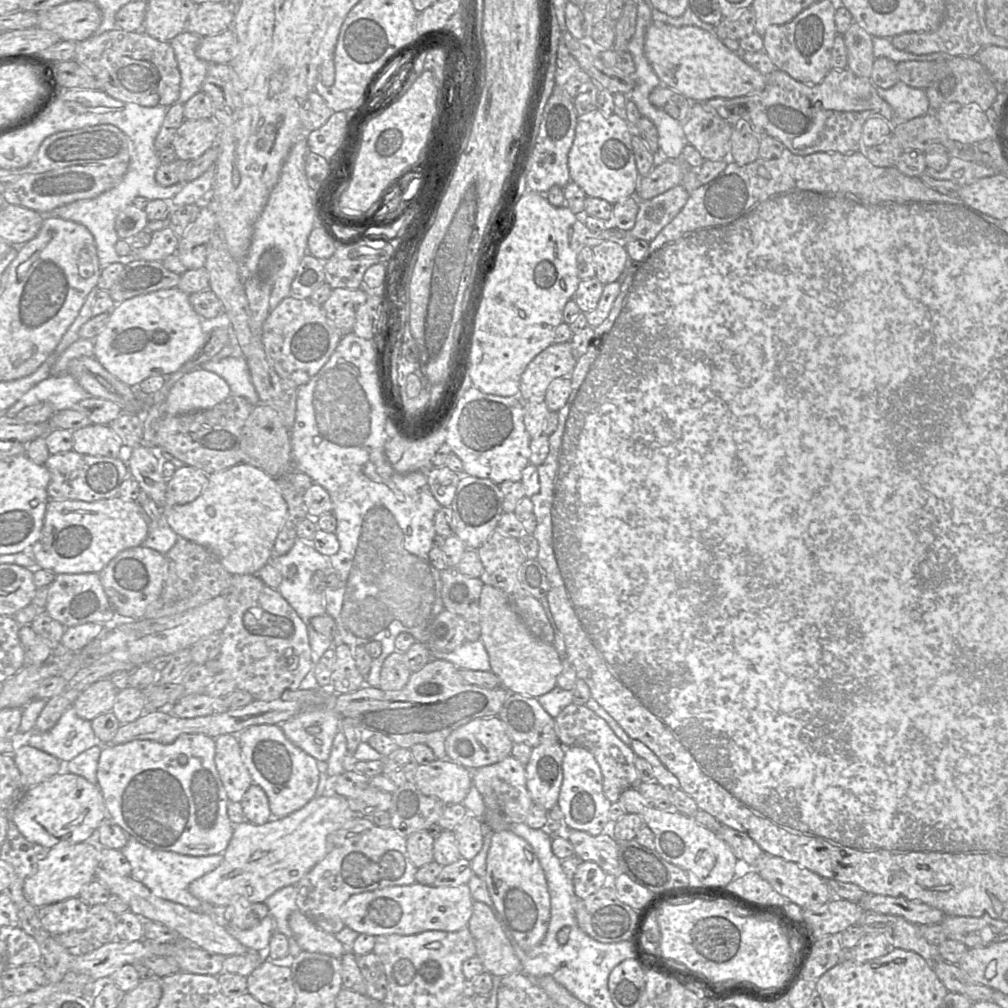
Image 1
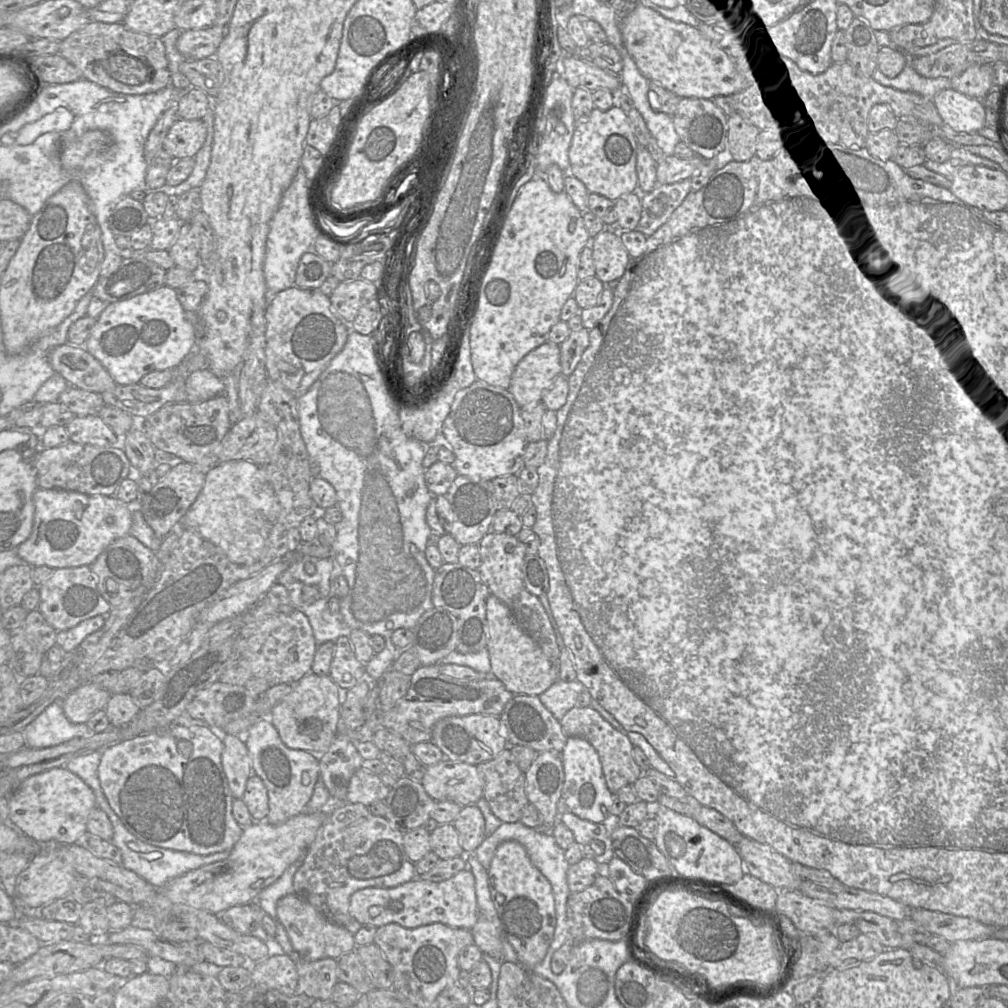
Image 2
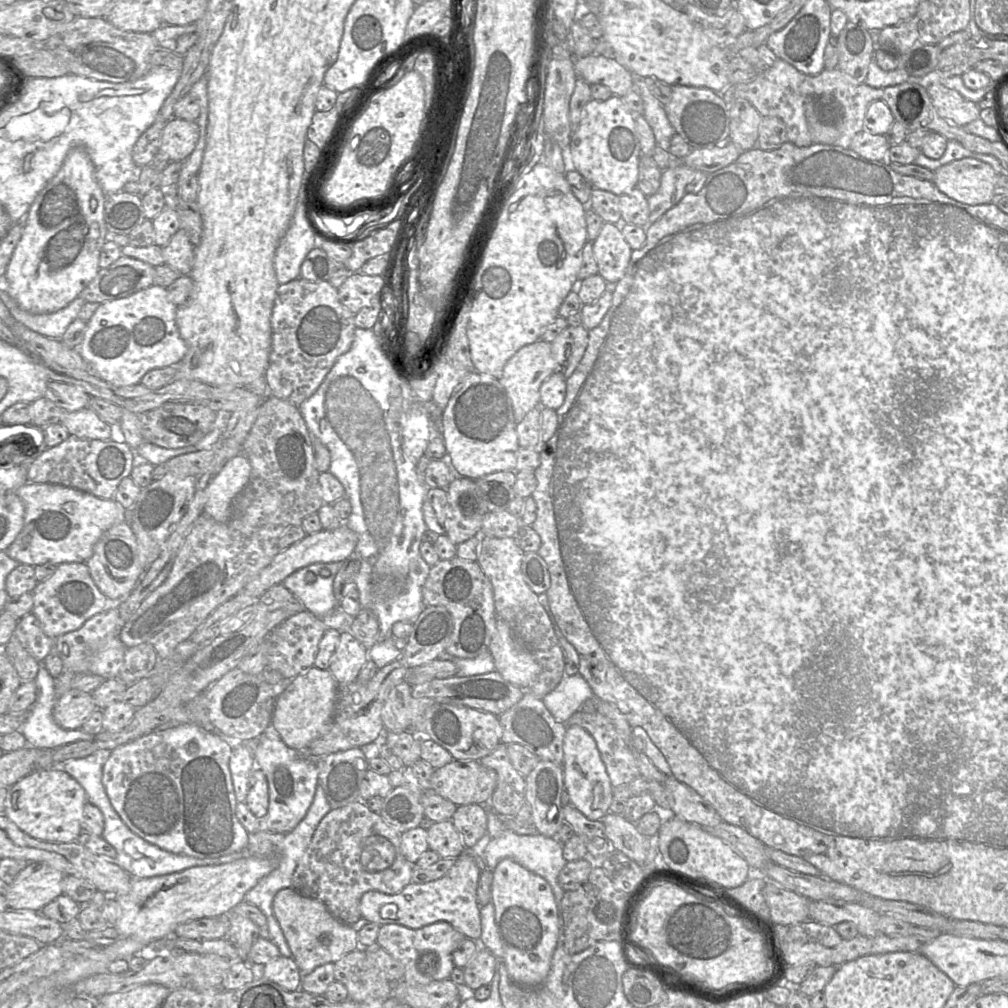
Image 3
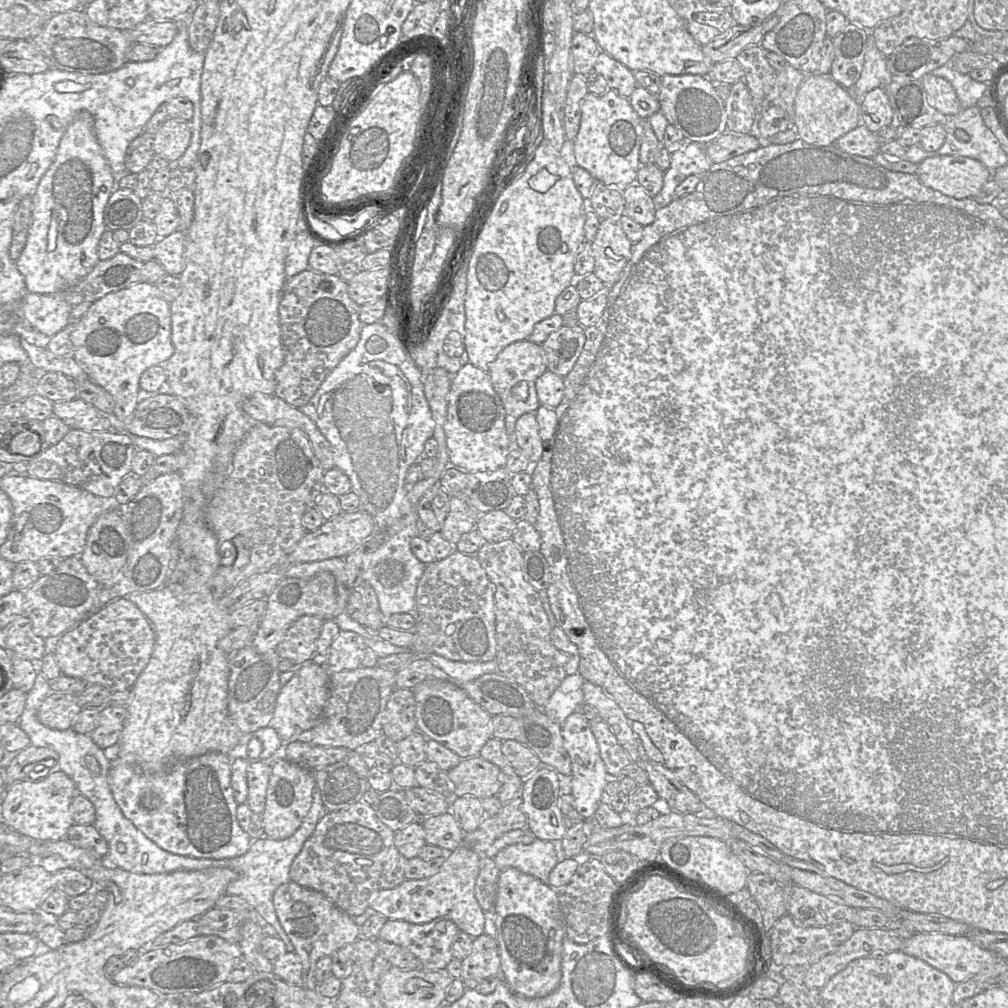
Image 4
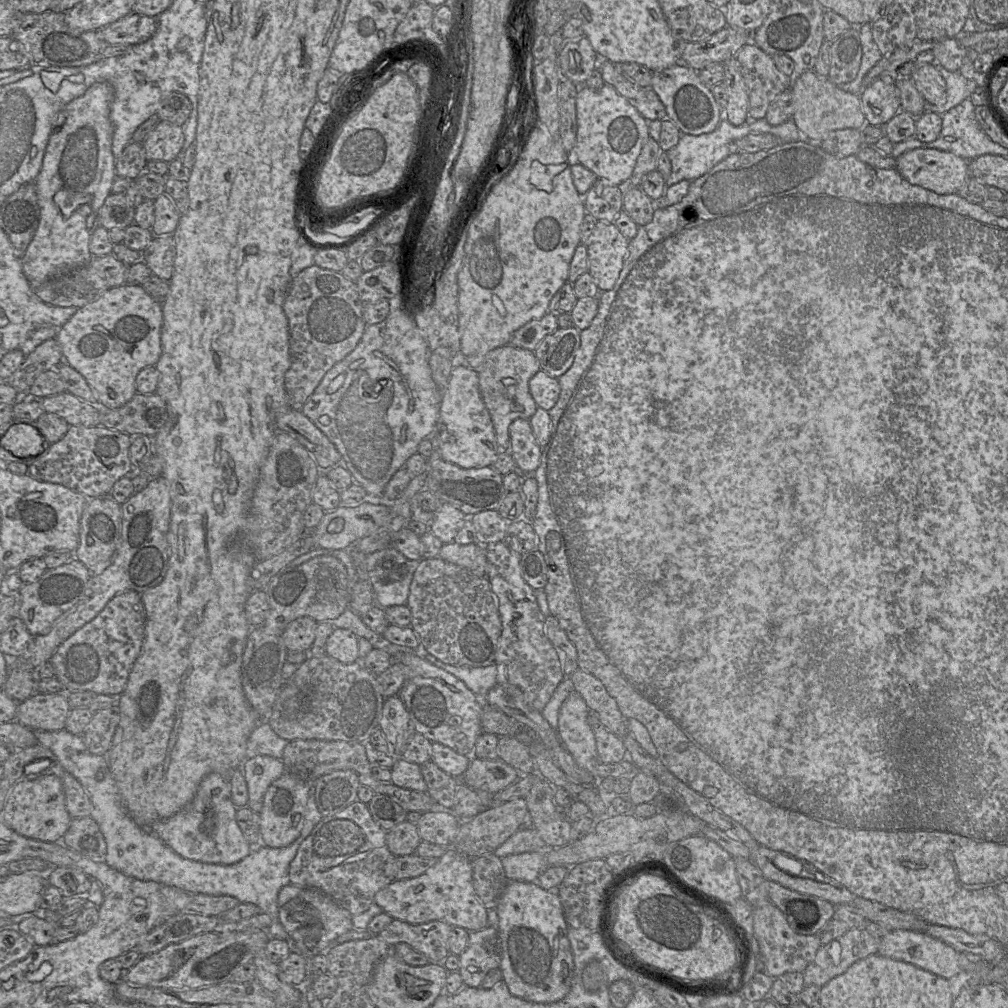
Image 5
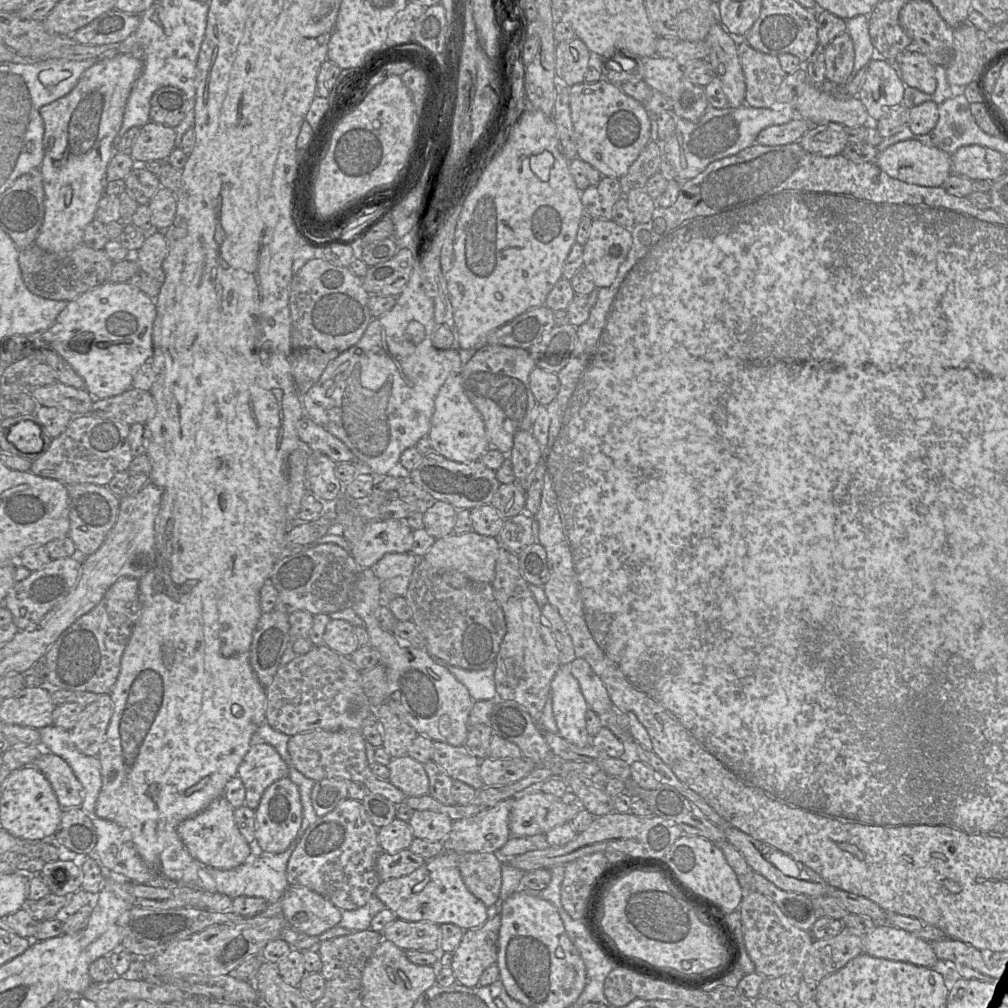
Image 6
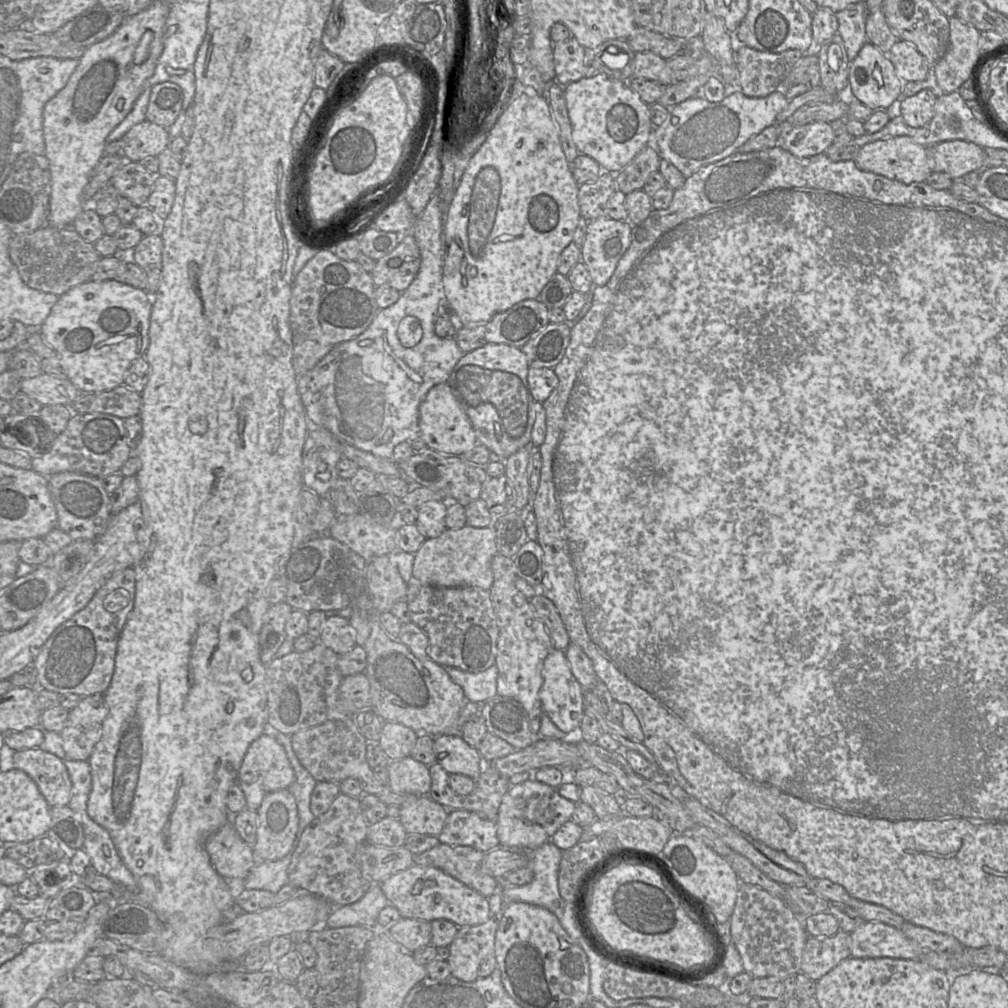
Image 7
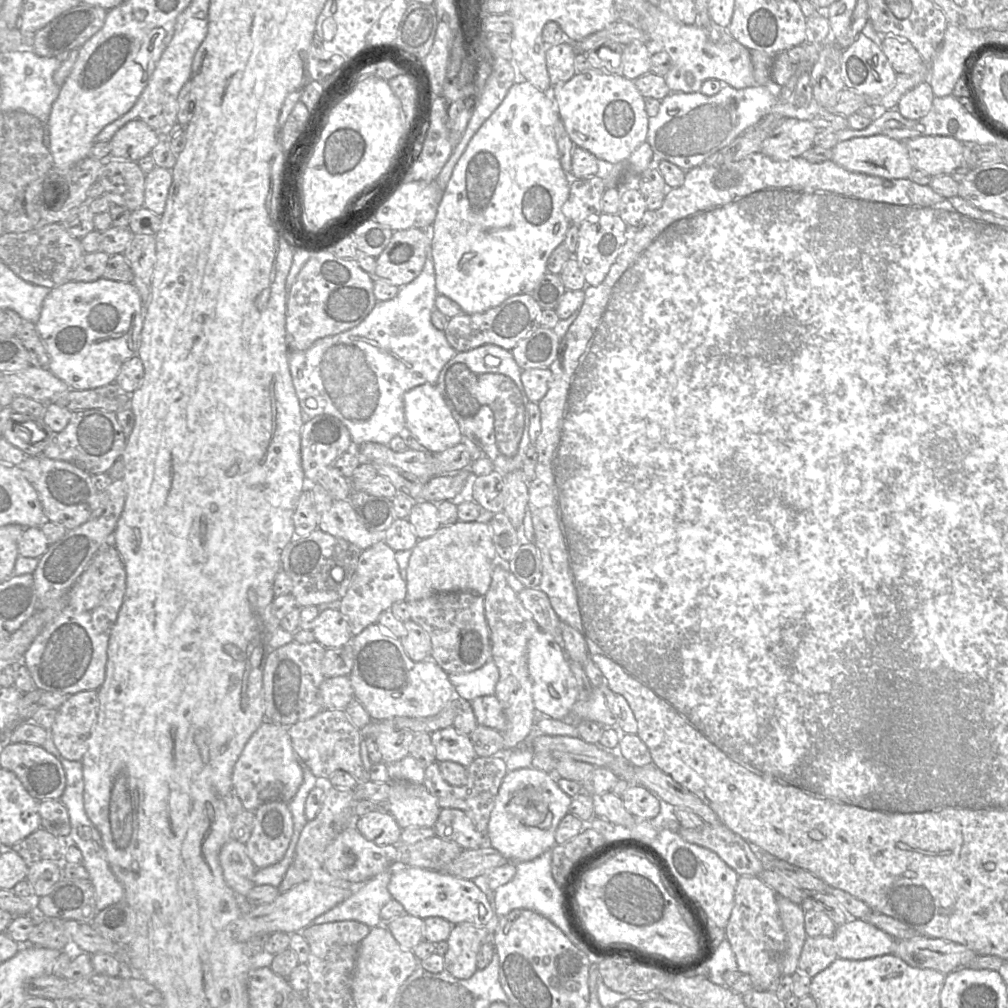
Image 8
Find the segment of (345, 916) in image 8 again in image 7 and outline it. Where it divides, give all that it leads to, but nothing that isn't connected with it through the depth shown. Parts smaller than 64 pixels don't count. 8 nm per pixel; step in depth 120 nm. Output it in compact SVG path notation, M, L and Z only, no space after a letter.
M380 883L373 884L366 894L357 902L334 907L324 924L328 928L363 926L377 928L380 911L390 905Z

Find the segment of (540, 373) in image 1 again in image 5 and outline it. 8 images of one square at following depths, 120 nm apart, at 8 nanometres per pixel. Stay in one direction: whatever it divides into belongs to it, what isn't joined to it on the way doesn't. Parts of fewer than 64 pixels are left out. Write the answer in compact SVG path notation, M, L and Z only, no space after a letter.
M509 344L497 347L487 353L479 368L479 390L492 419L500 451L510 451L509 427L518 419L530 419L538 406L530 390L529 381L540 370L534 351Z

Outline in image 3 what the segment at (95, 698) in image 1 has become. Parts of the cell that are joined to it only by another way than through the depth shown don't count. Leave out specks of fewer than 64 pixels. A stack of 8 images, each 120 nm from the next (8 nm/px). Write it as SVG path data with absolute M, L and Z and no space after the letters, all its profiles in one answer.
M70 689L56 699L54 721L64 729L80 729L84 721L97 709L91 693Z

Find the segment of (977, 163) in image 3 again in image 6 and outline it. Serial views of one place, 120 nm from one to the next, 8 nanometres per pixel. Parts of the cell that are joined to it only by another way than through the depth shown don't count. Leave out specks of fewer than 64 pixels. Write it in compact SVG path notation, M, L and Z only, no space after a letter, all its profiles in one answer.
M916 140L900 141L880 151L875 164L894 179L924 187L941 187L952 173L951 155Z

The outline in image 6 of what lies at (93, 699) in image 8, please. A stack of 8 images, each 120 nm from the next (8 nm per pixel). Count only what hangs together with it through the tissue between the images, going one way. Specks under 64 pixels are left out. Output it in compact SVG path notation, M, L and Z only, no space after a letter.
M110 694L98 695L98 699L83 708L77 723L71 729L73 743L85 755L97 756L105 740L113 714Z

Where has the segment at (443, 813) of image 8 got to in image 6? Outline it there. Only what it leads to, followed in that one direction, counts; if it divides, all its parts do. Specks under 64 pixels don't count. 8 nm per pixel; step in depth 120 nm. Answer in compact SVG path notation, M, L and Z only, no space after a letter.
M515 798L467 818L455 820L448 836L442 841L444 851L455 853L496 853L510 838L509 818Z

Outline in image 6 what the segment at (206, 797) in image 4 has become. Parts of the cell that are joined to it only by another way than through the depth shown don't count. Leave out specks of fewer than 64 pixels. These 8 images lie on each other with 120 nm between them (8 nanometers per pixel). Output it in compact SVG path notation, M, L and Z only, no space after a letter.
M221 795L203 811L178 825L177 834L179 838L191 856L201 865L230 870L245 863L249 858L250 846L235 823L234 810L225 796Z

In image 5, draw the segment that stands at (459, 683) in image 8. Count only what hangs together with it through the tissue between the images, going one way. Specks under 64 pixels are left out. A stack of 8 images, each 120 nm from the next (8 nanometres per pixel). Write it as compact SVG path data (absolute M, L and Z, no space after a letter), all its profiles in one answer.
M420 644L418 648L414 650L414 653L463 681L465 685L479 698L484 698L497 684L496 664L486 667L452 666L443 663L428 653Z

